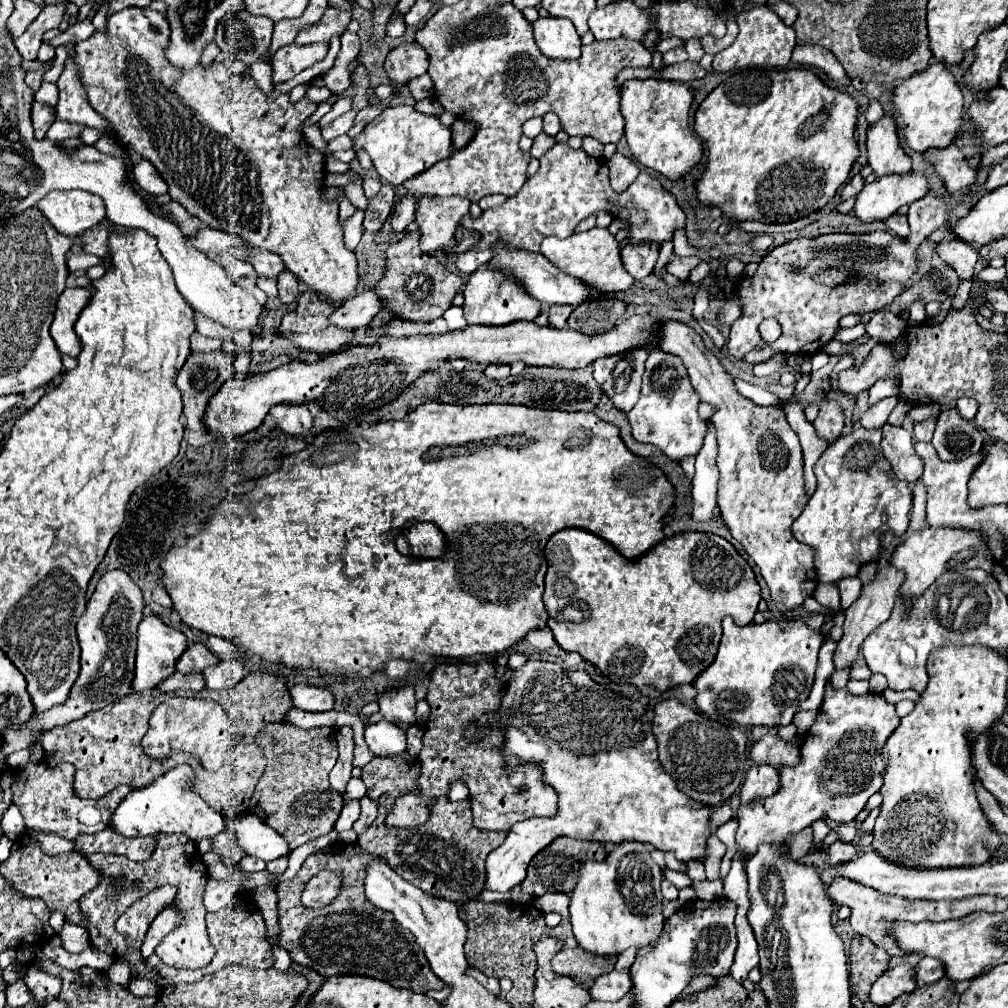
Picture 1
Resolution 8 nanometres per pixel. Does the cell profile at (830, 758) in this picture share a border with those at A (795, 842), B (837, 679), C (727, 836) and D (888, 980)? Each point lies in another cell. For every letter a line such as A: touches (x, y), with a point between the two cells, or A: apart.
A: touches (797, 832)
B: touches (836, 687)
C: touches (735, 834)
D: apart

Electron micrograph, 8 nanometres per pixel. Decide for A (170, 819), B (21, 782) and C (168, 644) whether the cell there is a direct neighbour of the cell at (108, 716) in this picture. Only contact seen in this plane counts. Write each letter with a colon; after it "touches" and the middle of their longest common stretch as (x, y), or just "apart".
A: touches (153, 782)
B: touches (73, 782)
C: touches (145, 689)

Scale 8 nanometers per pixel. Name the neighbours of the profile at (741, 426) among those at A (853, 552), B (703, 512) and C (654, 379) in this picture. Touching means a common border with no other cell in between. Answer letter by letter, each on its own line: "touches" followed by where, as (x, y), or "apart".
A: touches (805, 543)
B: touches (716, 465)
C: touches (686, 370)

